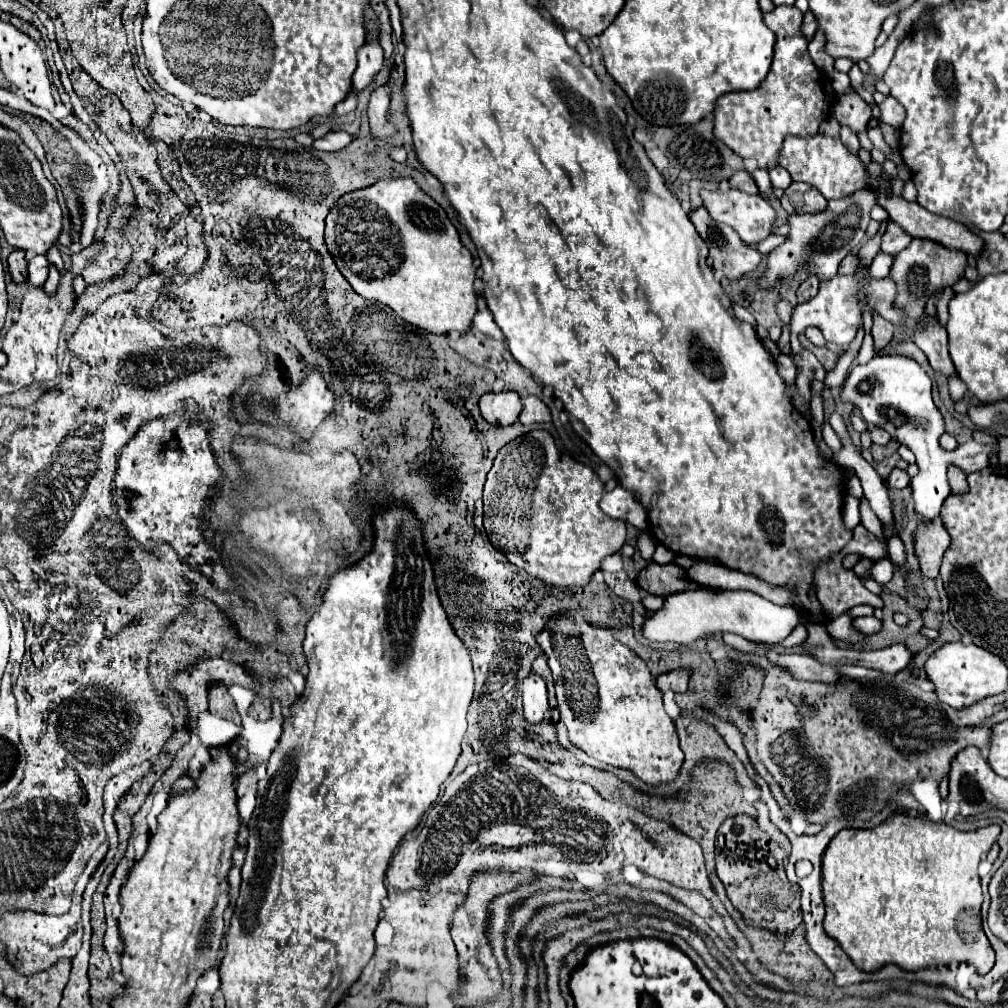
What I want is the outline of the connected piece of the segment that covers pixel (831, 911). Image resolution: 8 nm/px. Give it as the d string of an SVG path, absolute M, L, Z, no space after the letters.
M897 812L893 816L889 816L887 820L883 820L879 826L875 828L863 828L863 830L851 830L845 828L841 830L827 846L825 856L823 856L823 900L825 900L825 932L829 932L829 936L837 938L837 942L841 944L841 948L849 954L849 958L863 970L877 970L885 964L899 964L905 970L919 970L925 966L947 966L951 962L967 962L967 964L975 964L979 974L985 974L993 968L995 964L995 952L983 932L983 924L981 924L981 904L983 904L983 892L981 892L981 882L979 882L979 874L977 874L977 866L981 862L981 856L989 852L991 844L995 842L995 838L999 836L1001 828L999 824L991 824L979 830L971 830L971 832L961 832L953 826L947 826L945 822L931 822L919 816L909 816L907 812Z

